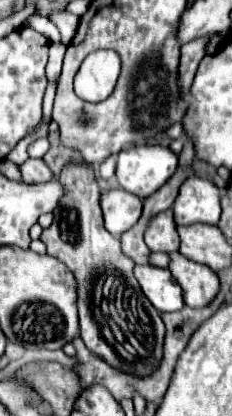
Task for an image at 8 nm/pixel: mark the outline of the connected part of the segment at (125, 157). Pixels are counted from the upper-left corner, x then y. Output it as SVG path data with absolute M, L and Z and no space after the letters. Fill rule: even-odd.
M136 145L130 149L124 149L118 153L118 163L116 163L116 179L120 187L128 193L138 195L140 199L156 193L176 171L178 167L178 157L162 145Z

